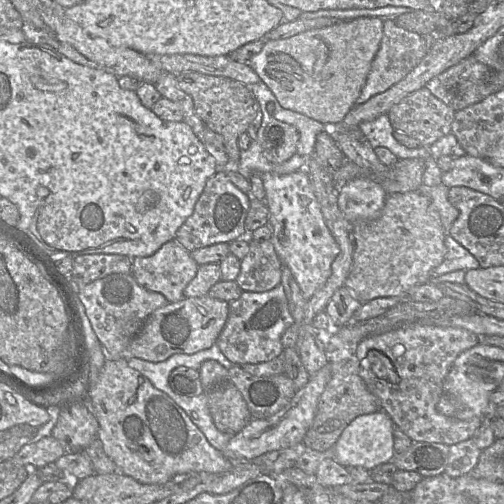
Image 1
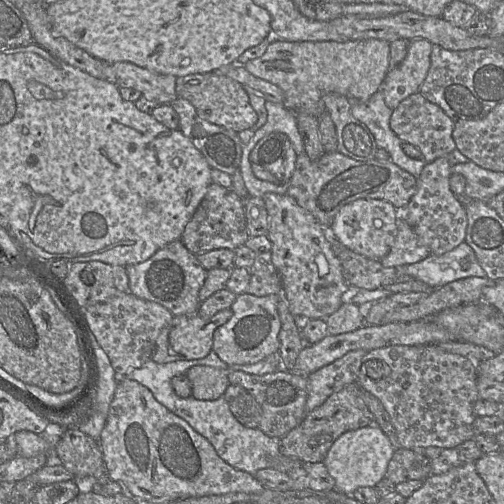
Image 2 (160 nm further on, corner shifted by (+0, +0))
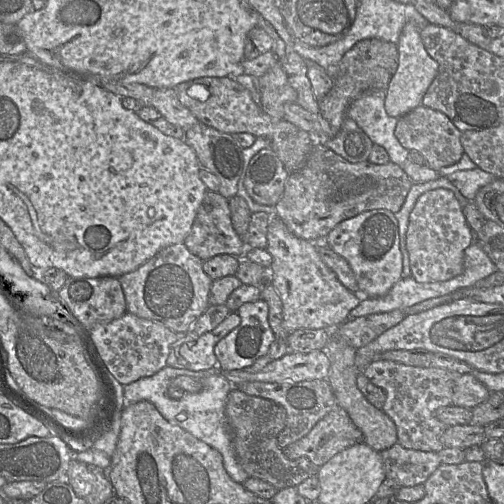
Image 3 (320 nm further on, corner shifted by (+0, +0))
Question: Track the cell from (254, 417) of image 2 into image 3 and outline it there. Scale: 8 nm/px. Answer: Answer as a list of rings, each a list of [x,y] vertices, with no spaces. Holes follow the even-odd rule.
[[[236,387],[230,390],[225,414],[232,433],[232,443],[237,462],[249,475],[261,479],[276,489],[297,487],[305,479],[317,475],[319,467],[306,457],[287,459],[277,445],[277,436],[285,427],[286,411],[275,402],[250,396]]]

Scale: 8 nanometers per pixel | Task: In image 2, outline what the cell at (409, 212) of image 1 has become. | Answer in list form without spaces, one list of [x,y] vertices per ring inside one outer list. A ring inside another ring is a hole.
[[[402,215],[397,220],[394,244],[379,262],[383,267],[398,267],[417,263],[429,255],[429,250],[419,242],[412,227]]]

